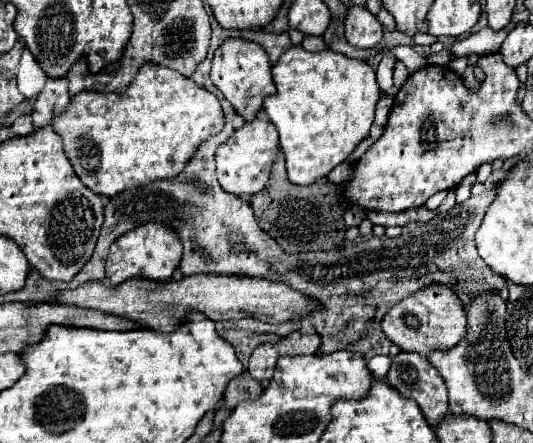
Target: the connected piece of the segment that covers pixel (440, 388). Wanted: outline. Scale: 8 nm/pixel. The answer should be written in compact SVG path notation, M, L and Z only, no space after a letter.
M399 351L397 355L391 357L391 369L387 373L387 381L403 395L409 397L413 401L417 401L417 405L421 407L425 419L429 421L431 427L435 427L447 413L449 413L449 405L447 405L447 387L445 381L441 379L439 371L419 353L411 353L411 351Z

